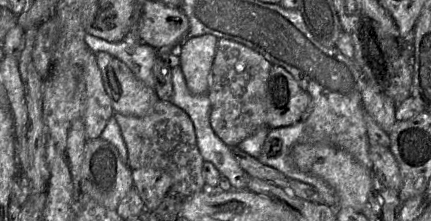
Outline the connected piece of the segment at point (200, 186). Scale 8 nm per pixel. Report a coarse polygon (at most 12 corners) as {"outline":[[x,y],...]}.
{"outline":[[158,99],[142,117],[114,113],[128,166],[207,190],[189,115]]}

